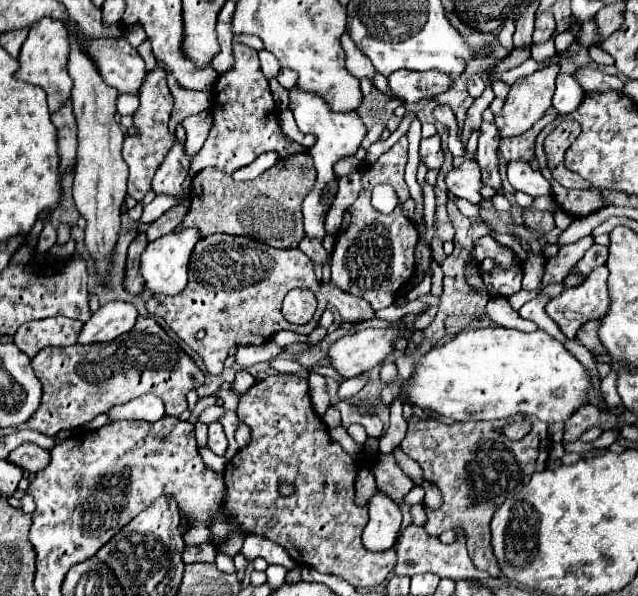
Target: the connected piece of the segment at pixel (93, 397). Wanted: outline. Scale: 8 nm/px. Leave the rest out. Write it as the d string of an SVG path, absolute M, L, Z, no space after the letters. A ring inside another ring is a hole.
M138 316L132 332L108 344L44 348L32 358L32 370L42 384L42 402L22 426L48 436L80 428L116 404L126 404L148 392L162 398L168 416L180 416L188 410L186 394L204 384L202 370L150 316Z

